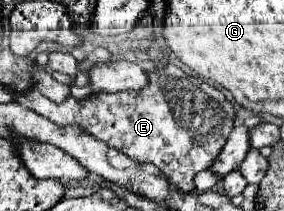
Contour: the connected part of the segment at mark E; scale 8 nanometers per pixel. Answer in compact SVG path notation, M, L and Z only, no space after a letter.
M162 64L148 72L148 88L138 92L96 93L101 92L93 90L93 94L82 100L68 96L68 100L56 104L38 90L28 90L18 94L16 100L56 126L78 126L82 132L90 132L96 140L124 152L136 162L152 162L168 178L172 188L180 192L196 190L194 176L214 164L236 120L232 102L216 86L186 74L174 64Z

